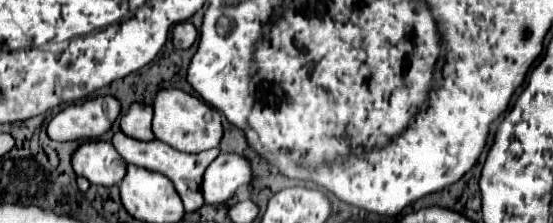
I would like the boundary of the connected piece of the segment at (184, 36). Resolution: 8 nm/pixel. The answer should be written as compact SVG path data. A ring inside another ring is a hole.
M179 22L173 28L173 46L175 48L189 48L197 40L197 28L191 22Z

